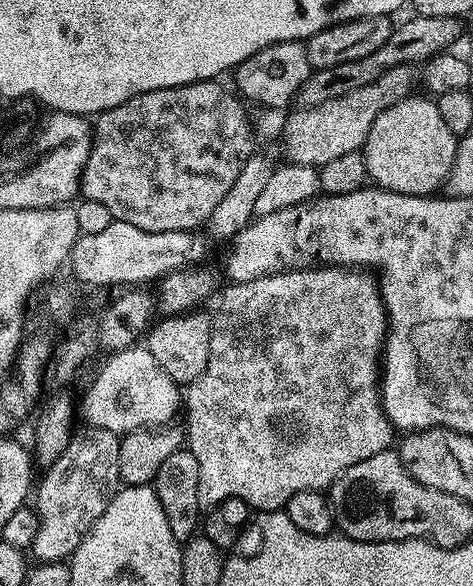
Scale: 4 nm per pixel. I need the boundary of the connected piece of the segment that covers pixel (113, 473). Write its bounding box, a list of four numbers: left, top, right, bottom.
[29,427,120,562]

